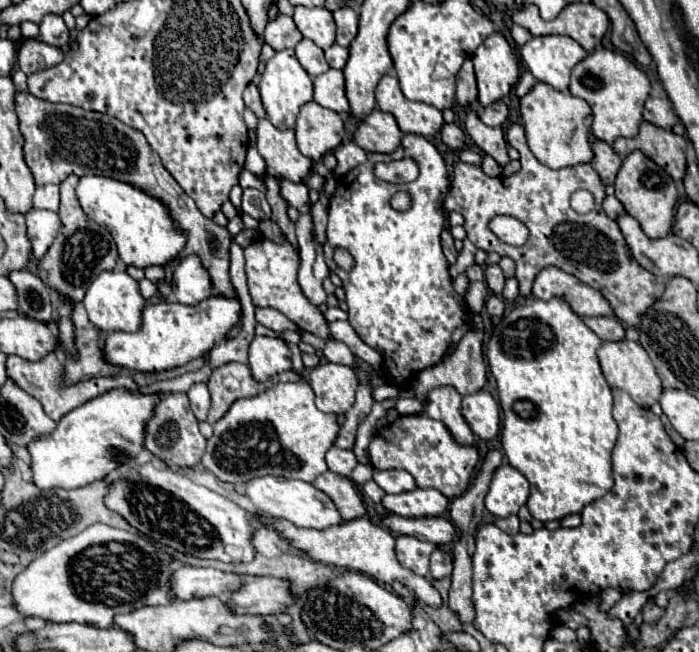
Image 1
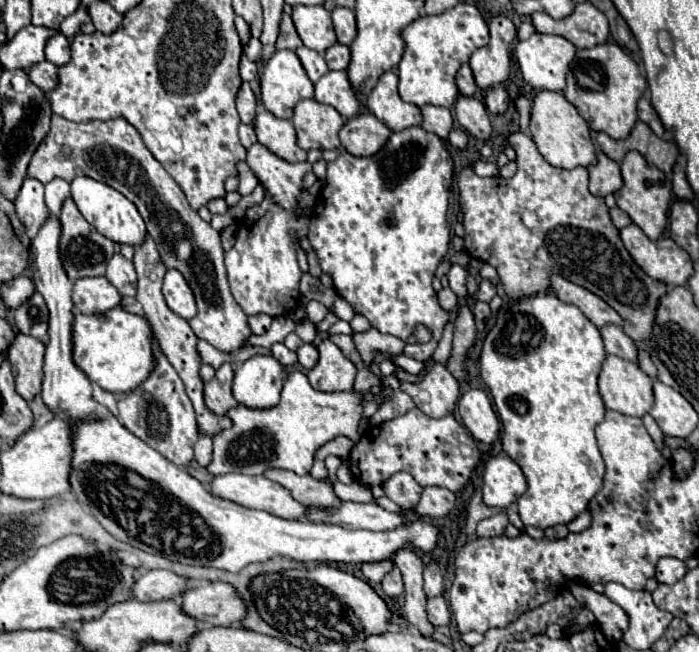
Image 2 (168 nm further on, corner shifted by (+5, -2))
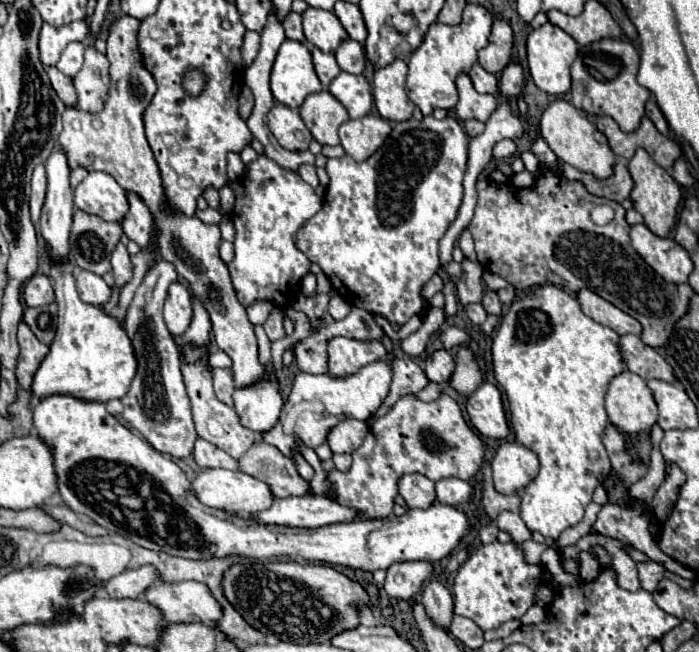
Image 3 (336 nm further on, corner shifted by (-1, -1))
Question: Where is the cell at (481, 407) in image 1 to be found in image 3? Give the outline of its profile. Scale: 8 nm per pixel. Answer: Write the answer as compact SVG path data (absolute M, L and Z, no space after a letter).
M484 382L482 386L478 386L474 394L468 396L466 412L470 416L472 426L482 436L504 440L510 434L504 406L502 406L502 396L494 384Z

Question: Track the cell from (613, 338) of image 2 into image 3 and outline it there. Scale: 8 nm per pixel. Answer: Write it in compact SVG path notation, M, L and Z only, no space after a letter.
M624 334L620 336L620 354L626 362L626 368L642 378L658 378L658 380L674 380L670 364L650 346L646 346L638 336Z

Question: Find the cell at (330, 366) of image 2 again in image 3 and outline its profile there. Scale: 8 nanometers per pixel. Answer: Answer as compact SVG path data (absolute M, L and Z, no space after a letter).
M332 338L328 346L328 374L334 378L344 378L356 374L362 366L378 360L392 360L384 344L380 342L360 342L350 338Z

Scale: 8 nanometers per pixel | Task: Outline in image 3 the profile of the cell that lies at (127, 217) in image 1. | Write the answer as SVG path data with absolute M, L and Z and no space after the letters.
M90 172L74 190L74 204L88 214L118 224L130 210L126 190L106 172Z

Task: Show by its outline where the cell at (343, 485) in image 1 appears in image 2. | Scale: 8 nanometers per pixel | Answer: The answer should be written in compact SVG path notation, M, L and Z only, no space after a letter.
M270 469L264 473L264 477L280 483L302 505L332 507L332 503L340 503L340 499L332 491L332 479L328 483L324 483L324 481L312 479L310 475L300 477L292 471L284 471L284 469Z

